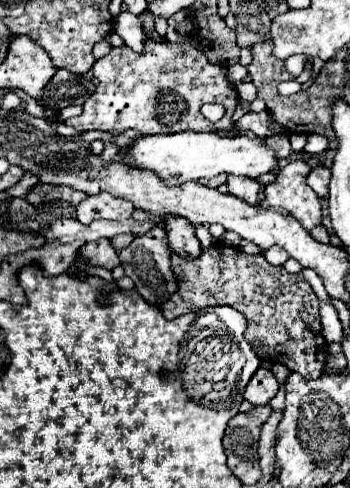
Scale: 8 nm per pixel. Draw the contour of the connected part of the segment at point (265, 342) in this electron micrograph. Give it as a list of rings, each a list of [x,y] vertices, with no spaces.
[[[215,243],[203,249],[195,259],[185,259],[175,253],[171,255],[177,291],[161,305],[161,313],[171,319],[209,305],[231,305],[247,317],[249,327],[245,339],[257,357],[281,363],[305,379],[321,377],[329,349],[321,333],[319,299],[313,289],[301,279],[301,275],[291,275],[283,267],[269,265],[261,253],[247,255],[239,249],[239,255],[225,255],[225,247],[227,245],[223,243]]]

